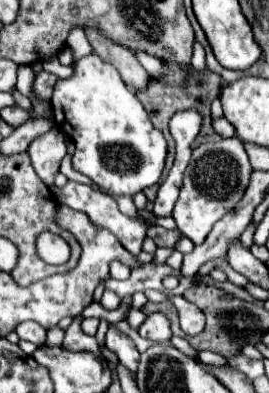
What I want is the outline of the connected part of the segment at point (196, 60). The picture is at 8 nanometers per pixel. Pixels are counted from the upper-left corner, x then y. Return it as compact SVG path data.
M196 41L194 43L194 55L192 55L192 67L194 69L198 69L198 71L202 71L202 69L206 69L206 61L204 61L204 47Z

